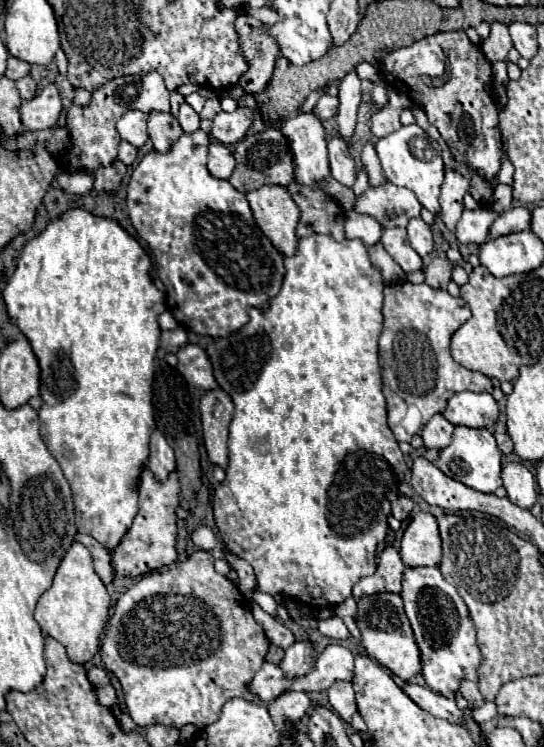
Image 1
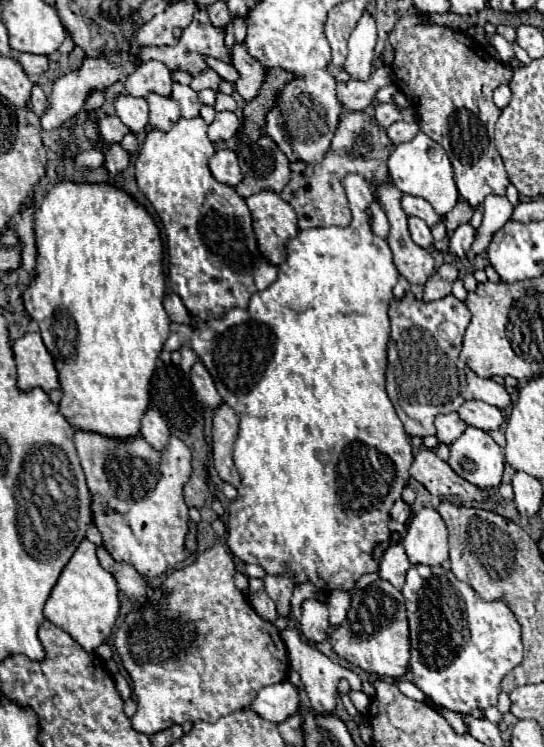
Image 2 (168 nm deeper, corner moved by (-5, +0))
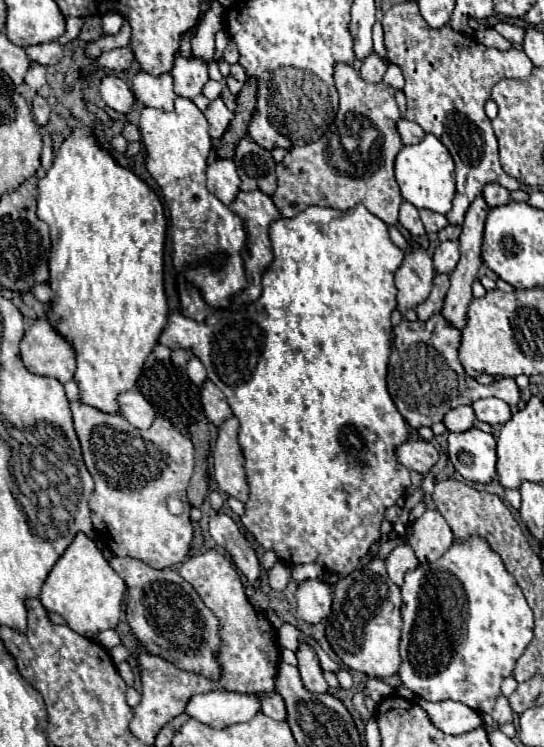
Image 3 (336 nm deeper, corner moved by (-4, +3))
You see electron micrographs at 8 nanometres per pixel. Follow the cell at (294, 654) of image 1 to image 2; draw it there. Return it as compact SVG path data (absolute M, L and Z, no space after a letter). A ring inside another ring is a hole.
M307 599L303 601L301 609L302 616L299 625L301 625L303 637L311 643L321 643L327 637L327 629L329 629L327 603L317 601L317 599Z

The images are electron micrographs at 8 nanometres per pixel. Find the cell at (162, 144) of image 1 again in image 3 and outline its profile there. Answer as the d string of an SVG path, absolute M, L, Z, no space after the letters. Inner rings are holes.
M138 72L132 80L132 92L136 100L148 108L158 108L160 112L172 112L176 94L172 90L172 76L150 76L146 72Z

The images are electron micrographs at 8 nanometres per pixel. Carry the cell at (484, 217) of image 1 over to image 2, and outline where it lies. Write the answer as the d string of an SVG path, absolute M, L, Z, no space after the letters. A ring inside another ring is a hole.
M465 223L457 227L457 231L449 237L449 253L457 259L465 259L473 241L475 241L475 229L469 223Z

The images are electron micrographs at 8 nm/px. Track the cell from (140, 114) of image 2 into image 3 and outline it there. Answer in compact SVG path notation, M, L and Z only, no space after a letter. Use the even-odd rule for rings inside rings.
M106 76L102 78L100 84L100 96L106 102L108 108L120 112L120 114L128 114L134 110L134 94L128 88L128 84L124 80L120 80L118 76Z

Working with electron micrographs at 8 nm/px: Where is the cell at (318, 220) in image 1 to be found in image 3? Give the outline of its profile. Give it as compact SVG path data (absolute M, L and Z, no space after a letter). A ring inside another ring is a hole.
M336 64L334 66L334 80L336 90L340 94L340 110L334 120L334 130L326 132L320 140L306 144L306 146L294 146L286 152L286 158L276 166L278 174L278 188L272 194L274 204L278 206L280 214L286 218L298 216L298 212L304 212L310 206L326 206L340 212L346 212L354 208L356 204L366 204L366 208L376 214L386 224L398 224L398 210L404 202L398 182L394 178L394 158L404 146L396 122L400 118L400 110L394 100L394 90L380 84L366 84L354 68L348 64Z

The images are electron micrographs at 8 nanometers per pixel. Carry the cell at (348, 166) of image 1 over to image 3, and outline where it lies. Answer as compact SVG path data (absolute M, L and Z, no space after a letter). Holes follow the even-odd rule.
M358 204L346 212L338 212L332 208L310 206L296 218L280 218L270 224L270 242L274 252L274 262L270 270L262 276L262 296L236 310L218 310L210 314L204 322L196 322L178 312L170 314L168 328L160 334L158 342L168 346L170 350L184 348L192 350L194 356L204 364L208 378L224 392L234 416L240 420L238 444L244 456L246 480L250 482L250 496L244 504L246 512L240 516L240 522L246 530L248 538L254 538L256 544L266 552L276 552L278 560L288 564L288 552L292 564L318 564L326 572L348 576L350 572L360 568L360 560L368 554L370 546L380 540L380 524L384 520L386 508L396 504L400 496L410 488L410 470L398 462L396 448L408 440L408 428L398 408L394 406L388 388L386 388L386 368L388 356L392 348L392 324L390 312L396 308L396 286L394 272L404 260L404 252L390 240L386 224L368 212L368 208Z

